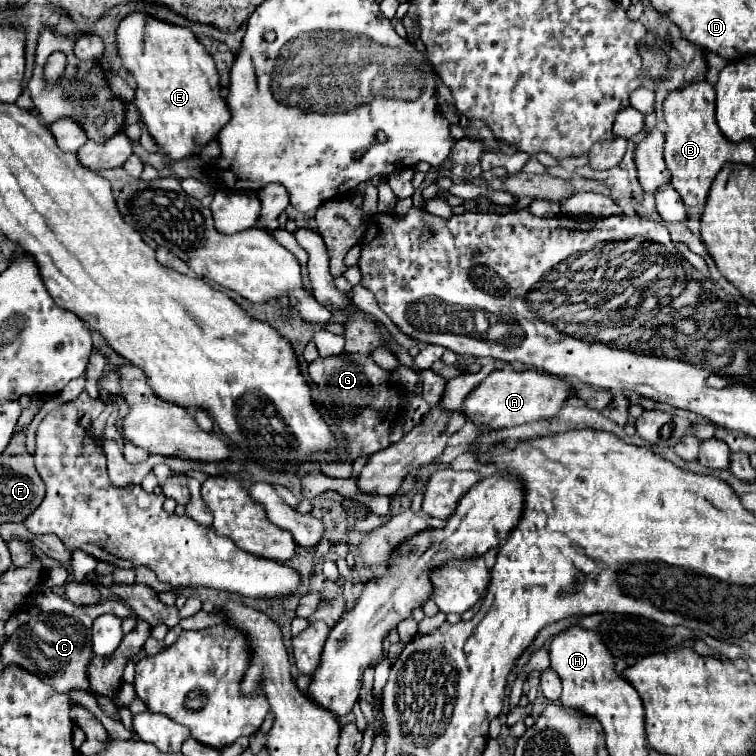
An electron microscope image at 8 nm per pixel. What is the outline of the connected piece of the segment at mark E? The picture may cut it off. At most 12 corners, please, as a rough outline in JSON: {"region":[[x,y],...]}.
{"region":[[124,16],[116,46],[136,108],[172,160],[230,112],[188,28]]}

